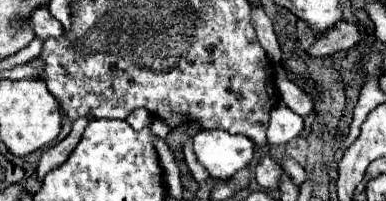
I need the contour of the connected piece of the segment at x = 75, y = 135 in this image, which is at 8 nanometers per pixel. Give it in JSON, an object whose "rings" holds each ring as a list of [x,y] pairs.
{"rings":[[[93,117],[77,119],[77,121],[73,123],[71,133],[69,133],[63,141],[59,141],[57,145],[49,147],[49,149],[43,153],[43,157],[41,157],[41,161],[39,161],[39,167],[37,167],[37,179],[39,179],[39,181],[45,177],[47,171],[51,171],[51,169],[55,169],[55,167],[59,167],[59,165],[65,163],[65,159],[67,159],[67,157],[71,155],[71,151],[77,147],[77,143],[79,143],[79,139],[81,139],[81,133],[83,133],[83,129],[87,127],[87,123],[89,123],[91,119],[93,119]]]}

